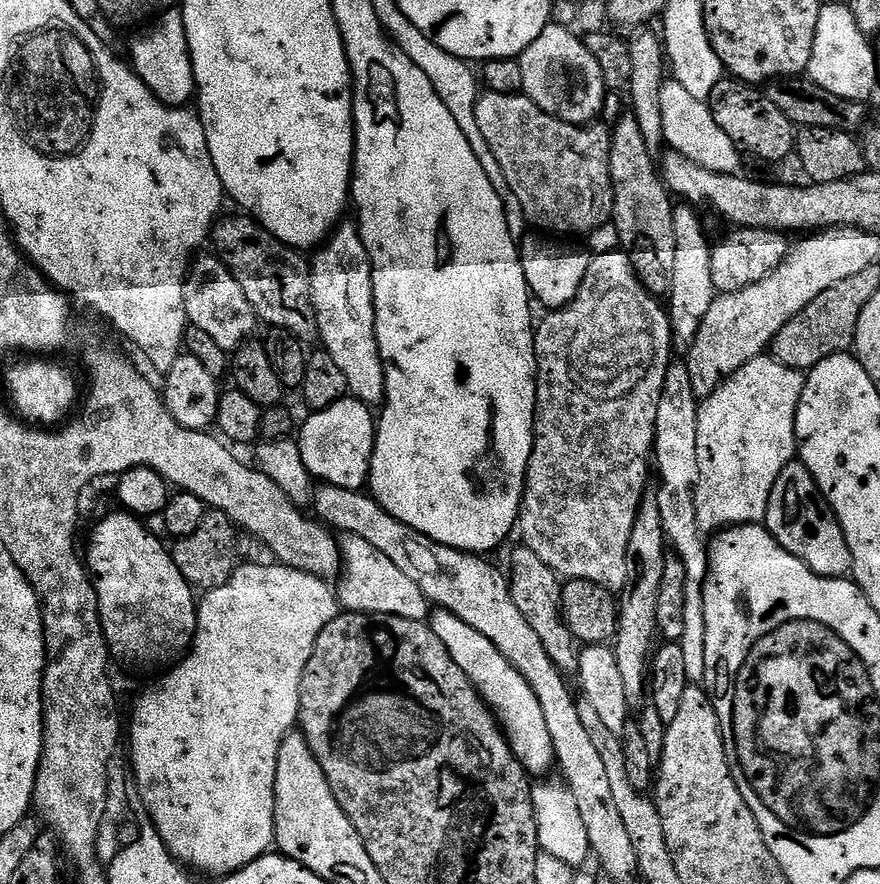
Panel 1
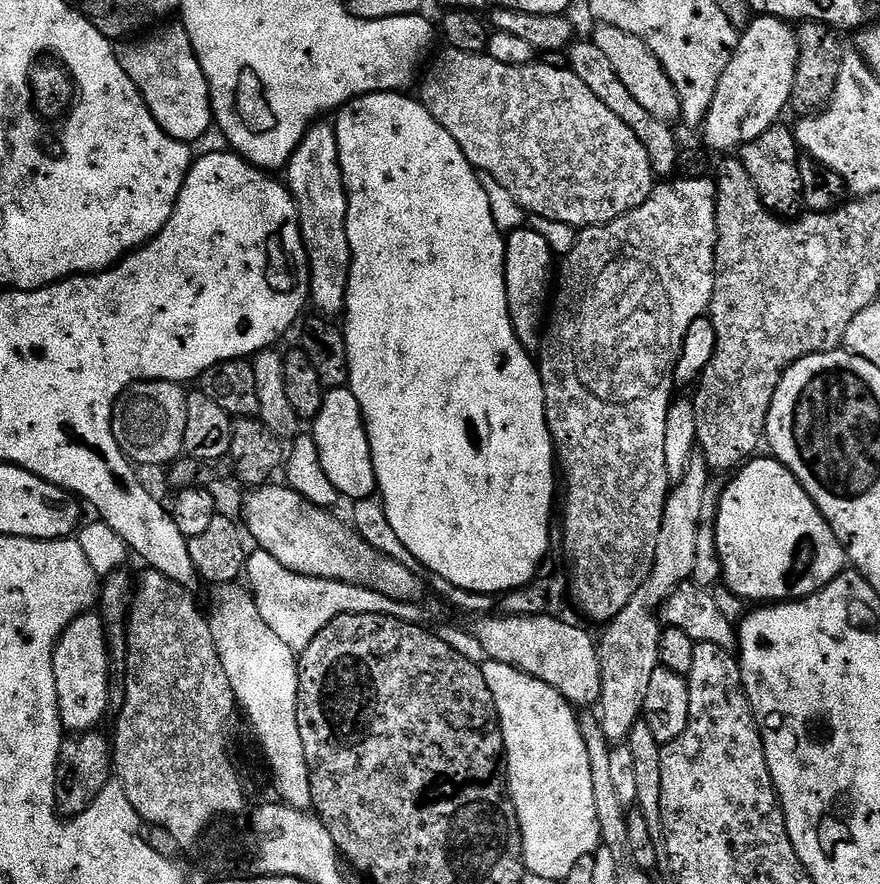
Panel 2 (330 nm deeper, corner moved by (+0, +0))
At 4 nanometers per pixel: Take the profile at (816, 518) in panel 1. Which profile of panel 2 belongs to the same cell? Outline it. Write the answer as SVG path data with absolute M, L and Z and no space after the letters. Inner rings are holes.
M753 458L731 477L728 489L720 496L720 509L714 512L716 546L723 568L722 580L736 596L756 602L803 600L822 591L846 568L846 545L826 522L818 506L794 478L785 464L775 458Z

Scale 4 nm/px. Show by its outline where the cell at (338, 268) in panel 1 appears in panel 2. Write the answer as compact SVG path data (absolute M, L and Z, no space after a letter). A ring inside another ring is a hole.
M313 123L302 142L294 150L294 154L288 159L286 165L286 183L292 190L292 196L300 207L300 229L304 245L308 251L308 291L311 303L316 304L315 311L320 314L332 314L328 312L343 313L344 299L348 289L348 267L352 261L350 254L350 242L346 238L346 214L348 213L348 191L344 188L344 175L340 169L338 158L338 142L336 141L336 129L331 123Z

